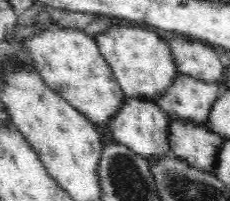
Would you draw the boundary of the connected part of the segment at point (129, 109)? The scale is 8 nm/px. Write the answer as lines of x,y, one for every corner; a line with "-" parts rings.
128,98
124,100
120,112
116,113
107,124
112,132
114,142
132,149
144,158
159,157
170,152
168,141
169,116
151,100

